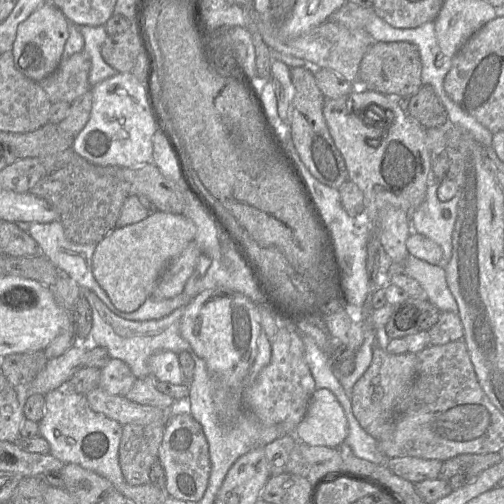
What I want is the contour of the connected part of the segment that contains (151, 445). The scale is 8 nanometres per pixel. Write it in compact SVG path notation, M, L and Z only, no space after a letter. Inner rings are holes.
M124 424L119 444L119 466L128 484L148 484L150 469L159 460L165 425Z

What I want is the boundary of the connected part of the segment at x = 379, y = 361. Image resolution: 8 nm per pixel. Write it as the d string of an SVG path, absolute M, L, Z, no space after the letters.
M376 345L369 368L353 386L353 413L361 427L377 441L392 437L396 420L407 407L407 394L416 373L416 359L417 353L392 354Z

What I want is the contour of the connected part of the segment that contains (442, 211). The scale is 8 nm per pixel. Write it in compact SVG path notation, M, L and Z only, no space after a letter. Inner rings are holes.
M431 180L421 205L410 216L411 229L436 242L443 251L440 267L445 268L452 257L452 233L457 216L460 192L449 201L437 197L438 180Z

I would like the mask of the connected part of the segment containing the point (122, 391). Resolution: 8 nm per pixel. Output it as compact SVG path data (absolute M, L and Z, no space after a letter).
M111 358L100 370L98 388L112 395L125 396L136 379L125 362Z

